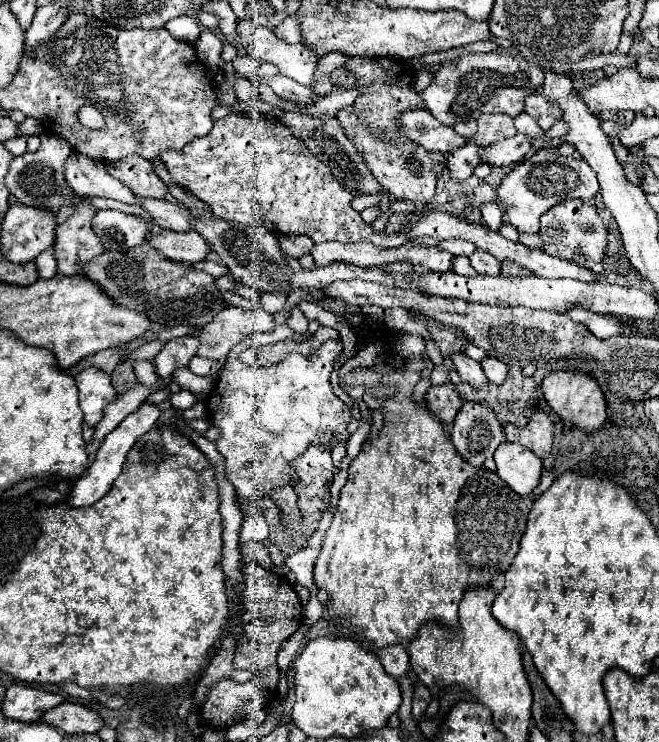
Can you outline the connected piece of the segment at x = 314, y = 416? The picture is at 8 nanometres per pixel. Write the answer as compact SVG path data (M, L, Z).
M326 341L320 345L316 355L312 357L302 357L298 353L292 353L286 361L260 367L260 357L252 357L254 351L260 349L246 349L240 351L238 355L228 355L226 365L220 369L220 379L206 399L206 407L212 419L212 425L220 429L220 437L216 439L216 447L220 455L224 457L226 465L226 479L234 485L236 489L236 505L250 505L252 501L260 497L270 497L272 491L278 487L296 487L298 485L298 475L292 467L292 461L300 457L312 443L320 443L330 449L334 449L338 443L348 441L348 421L352 419L352 409L340 401L330 385L330 373L334 359L342 355L342 343Z

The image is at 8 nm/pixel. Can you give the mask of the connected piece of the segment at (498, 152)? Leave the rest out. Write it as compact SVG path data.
M516 133L512 139L502 139L484 149L484 161L494 167L508 167L520 163L532 149L532 137Z

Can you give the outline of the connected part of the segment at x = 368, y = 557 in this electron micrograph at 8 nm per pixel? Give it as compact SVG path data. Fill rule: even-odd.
M408 359L404 363L404 371L394 371L394 373L388 373L388 375L379 375L375 373L372 368L357 367L353 371L346 374L344 377L345 391L349 388L356 386L363 386L365 388L374 388L379 383L392 383L392 385L398 385L396 393L392 397L384 397L384 399L376 399L370 395L370 391L366 391L364 395L364 403L370 407L370 409L376 409L376 407L382 407L384 409L384 429L380 431L380 435L368 443L364 443L366 447L362 447L360 455L352 461L350 469L348 469L348 481L346 485L342 487L342 493L340 493L340 501L338 501L338 507L334 511L334 519L332 519L332 525L324 537L324 543L322 543L322 551L318 555L318 561L314 565L314 581L316 581L316 587L320 589L326 589L328 597L330 597L330 607L328 607L328 613L332 619L338 619L338 623L346 629L352 629L354 633L360 633L364 635L376 649L386 649L386 647L392 647L392 645L402 645L402 647L408 647L410 641L416 637L416 631L420 631L424 625L428 623L444 623L446 627L452 627L452 631L458 631L460 625L458 625L458 603L462 601L464 593L470 589L470 587L488 587L500 573L506 573L506 569L510 567L512 559L516 557L518 553L518 547L520 547L520 539L526 531L526 517L528 517L528 511L532 507L532 501L528 497L520 497L518 493L514 493L496 473L492 471L486 471L484 467L472 467L468 465L466 461L462 461L458 455L456 455L456 449L452 447L452 441L450 437L442 431L442 423L430 415L430 411L424 407L424 405L418 405L412 401L412 389L414 385L420 381L420 371L424 369L424 361L420 359Z

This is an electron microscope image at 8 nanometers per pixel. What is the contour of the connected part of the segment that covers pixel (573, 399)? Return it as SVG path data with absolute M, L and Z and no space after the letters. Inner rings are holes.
M556 371L544 377L540 391L544 395L544 401L548 407L552 407L562 421L570 421L574 427L582 431L596 431L604 425L606 421L606 399L596 385L594 379L578 373L568 373L568 371Z

